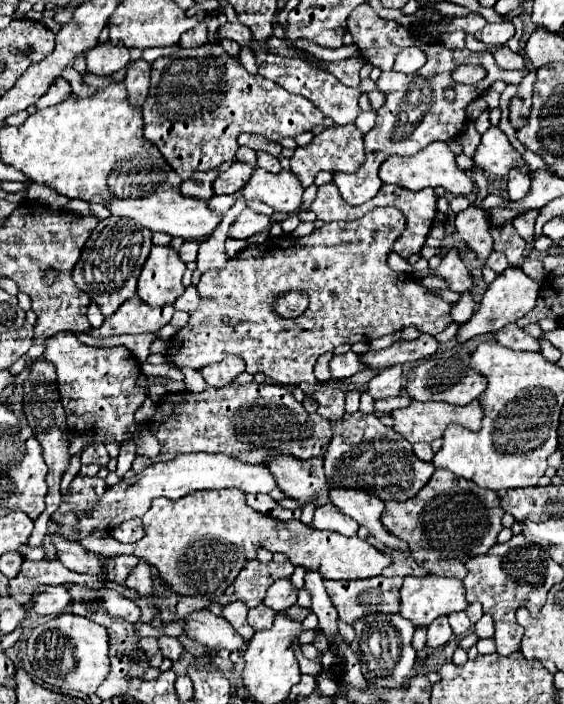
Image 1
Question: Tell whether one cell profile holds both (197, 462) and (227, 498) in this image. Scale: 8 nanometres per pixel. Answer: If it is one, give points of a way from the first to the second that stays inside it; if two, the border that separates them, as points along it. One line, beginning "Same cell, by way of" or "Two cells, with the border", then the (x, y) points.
Two cells, with the border (141, 518), (150, 509), (152, 501), (158, 497), (177, 501), (196, 491), (231, 488), (240, 489), (245, 494)

